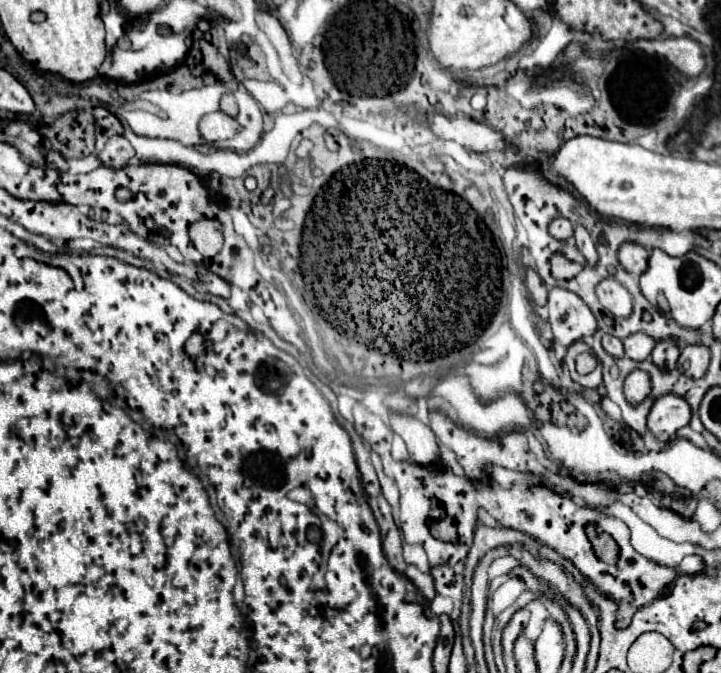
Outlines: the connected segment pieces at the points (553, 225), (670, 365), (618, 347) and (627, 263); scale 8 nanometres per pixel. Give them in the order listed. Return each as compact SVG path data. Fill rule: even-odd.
M556 218L556 220L550 222L550 234L556 240L562 240L564 242L564 240L568 240L574 234L574 226L566 218Z
M660 340L652 350L652 362L660 366L660 370L672 372L676 368L678 356L680 356L680 348L674 344L674 340Z
M610 334L602 336L602 346L604 346L604 350L606 350L610 356L614 356L614 358L622 358L622 356L624 356L624 346L622 346L622 342L620 342L618 338L610 336Z
M626 242L618 252L618 260L632 276L640 276L648 268L648 250L640 244Z

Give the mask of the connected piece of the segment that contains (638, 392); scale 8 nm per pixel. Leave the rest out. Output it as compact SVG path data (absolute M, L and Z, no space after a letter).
M634 370L624 382L624 396L632 406L638 406L650 394L650 376L642 370Z

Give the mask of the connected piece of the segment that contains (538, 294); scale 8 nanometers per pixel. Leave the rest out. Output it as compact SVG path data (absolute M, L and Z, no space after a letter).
M532 270L526 272L526 286L528 286L528 292L534 300L536 306L544 306L546 304L546 298L548 298L548 290L546 290L546 284L540 280L540 276Z

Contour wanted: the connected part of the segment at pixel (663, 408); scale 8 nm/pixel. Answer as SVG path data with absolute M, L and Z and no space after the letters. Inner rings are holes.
M666 394L660 396L648 416L648 430L660 442L670 442L674 434L690 422L690 406L684 398Z

